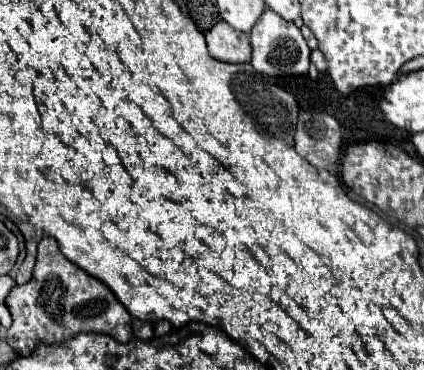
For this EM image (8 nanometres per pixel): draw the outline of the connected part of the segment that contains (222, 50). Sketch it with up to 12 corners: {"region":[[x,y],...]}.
{"region":[[217,22],[205,34],[209,54],[243,64],[251,60],[249,36]]}

